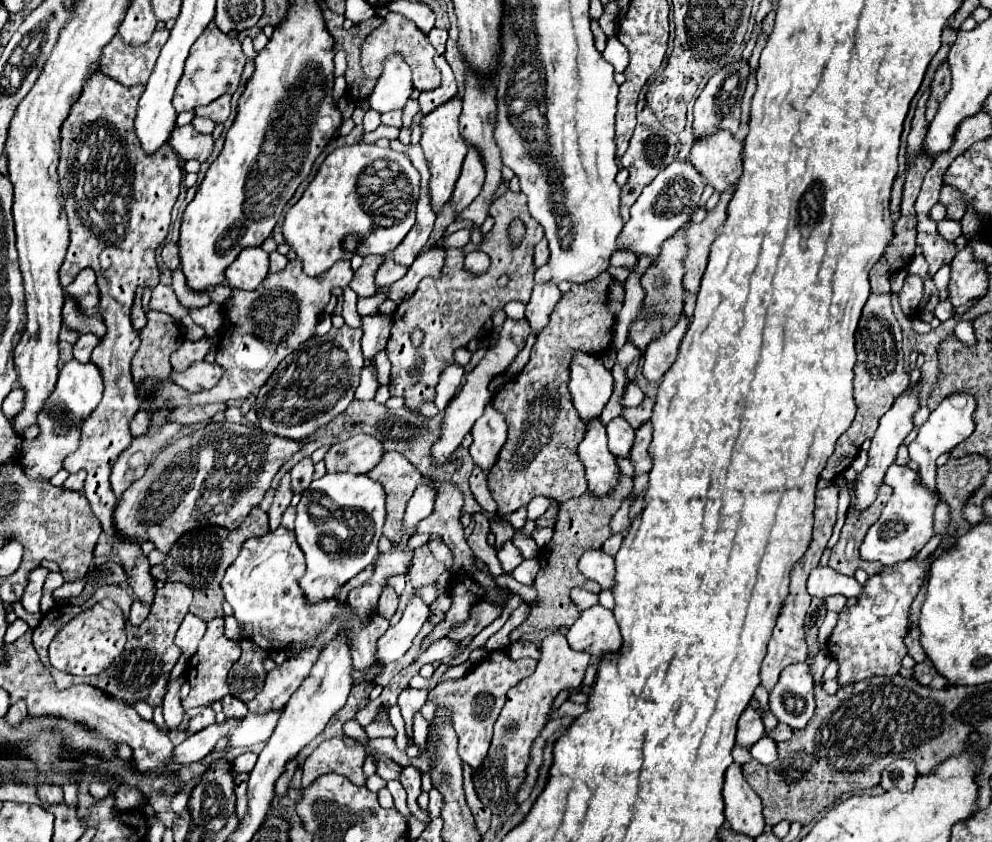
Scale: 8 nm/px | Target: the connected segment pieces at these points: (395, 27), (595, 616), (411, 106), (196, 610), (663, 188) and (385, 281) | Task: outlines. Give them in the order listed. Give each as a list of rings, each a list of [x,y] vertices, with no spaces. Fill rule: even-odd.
[[[390,12],[386,16],[386,22],[380,28],[376,28],[362,44],[362,66],[364,66],[366,76],[380,78],[382,64],[388,58],[388,54],[400,54],[406,60],[406,64],[412,70],[412,86],[416,90],[424,92],[424,90],[434,90],[440,86],[440,70],[434,66],[434,60],[432,60],[434,48],[428,42],[428,36],[412,20],[408,20],[396,12]]]
[[[600,604],[584,610],[568,632],[568,644],[598,658],[616,654],[622,648],[622,636],[612,610]]]
[[[408,100],[406,106],[404,106],[404,112],[402,112],[402,126],[400,128],[410,128],[412,126],[412,118],[420,112],[420,106],[418,106],[418,100]]]
[[[254,508],[254,512],[250,512],[250,516],[242,524],[242,528],[238,528],[238,532],[230,532],[226,528],[202,528],[198,532],[192,532],[190,536],[182,536],[182,540],[178,540],[178,544],[174,544],[174,548],[168,552],[166,562],[152,568],[152,576],[156,580],[166,578],[166,580],[184,582],[186,586],[190,586],[196,592],[194,600],[190,604],[190,610],[188,610],[190,614],[194,614],[206,622],[212,618],[224,616],[224,612],[222,612],[224,592],[220,588],[222,576],[224,576],[226,568],[236,560],[242,544],[248,538],[264,536],[266,532],[270,532],[268,516],[260,508]]]
[[[672,162],[666,166],[654,182],[650,182],[640,198],[632,206],[632,216],[624,224],[620,242],[624,246],[630,246],[634,254],[650,254],[656,256],[658,248],[662,246],[662,240],[668,240],[674,230],[678,230],[686,220],[690,220],[692,210],[696,208],[700,196],[704,190],[702,176],[696,172],[696,168],[690,162]]]
[[[386,260],[386,264],[378,270],[378,276],[376,276],[376,284],[378,286],[388,286],[388,284],[394,284],[396,280],[404,278],[408,272],[408,266],[400,266],[396,264],[394,260]]]

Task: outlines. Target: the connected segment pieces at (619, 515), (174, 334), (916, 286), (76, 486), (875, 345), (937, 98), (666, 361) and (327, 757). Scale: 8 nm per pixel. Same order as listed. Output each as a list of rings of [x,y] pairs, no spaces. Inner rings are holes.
[[[626,498],[624,500],[624,504],[620,506],[620,510],[614,514],[614,518],[612,518],[612,522],[610,522],[610,528],[612,528],[612,534],[620,534],[620,532],[624,532],[626,528],[628,528],[628,524],[630,524],[630,520],[628,520],[628,510],[630,510],[630,500]]]
[[[148,312],[148,324],[140,330],[140,348],[132,358],[134,382],[146,376],[166,380],[170,374],[170,354],[182,344],[184,336],[176,320],[162,312]]]
[[[906,278],[904,286],[898,294],[900,308],[906,318],[914,318],[920,314],[920,304],[924,298],[924,282],[922,278]]]
[[[82,470],[76,472],[76,474],[70,474],[68,480],[64,482],[64,488],[66,488],[66,490],[82,490],[84,478],[86,478],[86,472],[82,472]]]
[[[870,294],[856,330],[856,354],[858,354],[858,362],[854,366],[854,400],[856,400],[858,412],[852,426],[838,438],[836,450],[828,458],[820,474],[824,480],[836,480],[854,462],[862,442],[868,438],[872,440],[882,414],[886,414],[892,408],[894,400],[910,388],[910,376],[904,370],[902,332],[900,332],[900,324],[894,318],[888,294]]]
[[[942,64],[938,68],[938,72],[934,74],[932,80],[932,94],[928,98],[928,108],[926,108],[926,120],[930,122],[938,110],[938,104],[946,98],[946,92],[950,92],[950,70],[946,68],[946,64]]]
[[[682,316],[682,320],[670,332],[666,332],[666,336],[660,336],[658,340],[654,340],[654,344],[650,344],[650,348],[646,350],[646,356],[644,356],[644,376],[648,380],[660,382],[662,376],[666,374],[666,370],[672,366],[672,362],[676,360],[676,354],[678,354],[678,346],[686,332],[686,324],[688,322]]]
[[[342,738],[324,740],[304,764],[302,788],[308,788],[318,776],[328,772],[346,776],[356,786],[364,786],[366,776],[363,773],[363,764],[366,757],[367,753],[362,747],[346,746]]]

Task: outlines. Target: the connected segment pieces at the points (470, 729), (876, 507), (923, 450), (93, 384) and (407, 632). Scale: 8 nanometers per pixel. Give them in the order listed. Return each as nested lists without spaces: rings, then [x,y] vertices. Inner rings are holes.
[[[504,650],[490,652],[486,660],[482,660],[474,670],[470,670],[464,678],[460,680],[448,680],[442,682],[440,686],[430,690],[430,698],[434,704],[446,704],[454,716],[454,730],[458,734],[458,754],[464,764],[468,764],[472,770],[482,764],[482,758],[486,758],[486,752],[490,748],[492,740],[492,726],[506,702],[506,692],[514,688],[520,680],[530,676],[534,672],[536,660],[532,658],[522,658],[522,660],[512,660]]]
[[[884,484],[880,488],[880,492],[878,492],[876,502],[866,512],[862,512],[858,516],[850,514],[846,518],[846,524],[842,528],[840,540],[832,548],[832,556],[830,556],[830,562],[828,562],[830,568],[834,568],[834,570],[838,570],[838,572],[842,572],[846,576],[854,576],[856,568],[864,568],[868,572],[868,576],[878,574],[882,570],[882,564],[862,560],[860,554],[858,554],[858,548],[860,548],[860,544],[862,544],[864,534],[868,532],[868,528],[878,520],[878,516],[882,512],[882,508],[886,506],[890,494],[892,494],[892,488]]]
[[[954,392],[952,396],[946,396],[940,406],[930,414],[930,418],[920,426],[916,440],[908,446],[910,458],[920,466],[922,480],[930,490],[934,488],[934,476],[936,476],[936,458],[942,452],[950,452],[954,446],[958,446],[962,440],[966,440],[974,432],[974,420],[972,414],[976,410],[976,400],[968,392]]]
[[[70,360],[64,364],[58,376],[56,390],[50,394],[50,400],[46,400],[40,416],[40,436],[36,440],[24,440],[22,452],[20,452],[20,464],[28,478],[32,480],[50,480],[60,468],[62,460],[78,448],[78,424],[98,406],[102,398],[102,376],[94,364],[80,364],[78,360]]]
[[[414,590],[408,600],[408,606],[404,608],[402,620],[396,626],[388,628],[388,632],[378,640],[378,658],[382,660],[382,664],[400,660],[410,650],[412,640],[416,638],[428,616],[430,606]]]

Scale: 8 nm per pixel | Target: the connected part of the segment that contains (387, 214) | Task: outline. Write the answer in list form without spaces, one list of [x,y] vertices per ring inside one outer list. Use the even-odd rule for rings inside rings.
[[[376,144],[342,146],[336,148],[322,162],[302,198],[286,212],[282,232],[290,248],[302,260],[304,272],[310,276],[318,276],[326,272],[326,268],[330,268],[334,262],[350,260],[354,254],[370,256],[370,254],[392,252],[414,226],[418,198],[420,198],[420,174],[402,152],[394,152],[392,148],[380,148]],[[360,178],[366,178],[368,186],[360,186]]]

